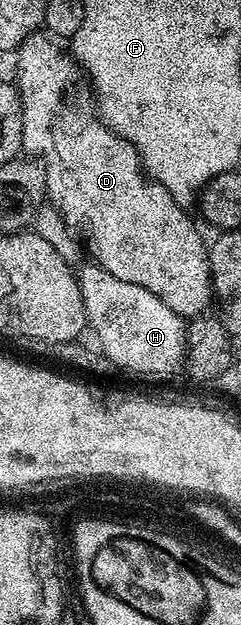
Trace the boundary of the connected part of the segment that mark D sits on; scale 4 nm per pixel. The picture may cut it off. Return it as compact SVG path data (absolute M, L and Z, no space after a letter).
M35 33L29 35L16 51L16 82L22 95L24 113L22 146L26 149L31 147L42 154L48 199L55 203L51 204L66 226L84 240L85 250L87 247L94 254L91 255L93 262L112 273L112 277L120 277L120 281L128 281L148 289L148 293L156 293L156 297L160 297L160 301L164 301L164 305L168 305L168 309L177 315L201 316L205 312L202 310L212 303L216 295L214 282L210 279L207 240L202 240L197 225L182 212L185 211L183 204L174 199L172 193L168 193L163 183L154 182L146 174L137 149L105 123L92 117L92 95L79 64L69 50L61 51L57 42L54 44L49 41L54 42L45 34Z

